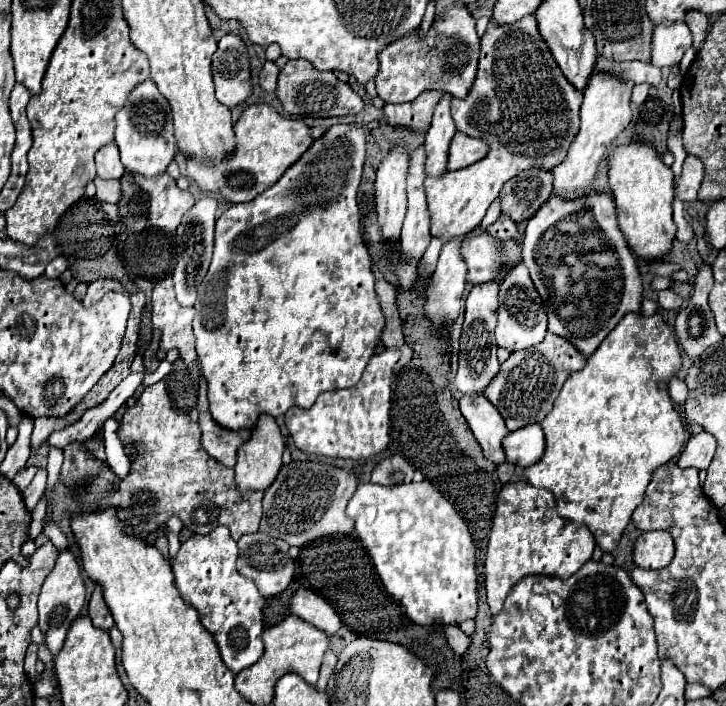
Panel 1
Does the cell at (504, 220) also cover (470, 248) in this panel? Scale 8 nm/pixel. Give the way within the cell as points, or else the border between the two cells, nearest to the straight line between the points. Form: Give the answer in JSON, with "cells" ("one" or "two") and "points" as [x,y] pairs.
{"cells":"two","points":[[486,232],[488,233],[488,236],[494,237],[498,242],[507,242],[513,240],[518,244],[522,244]]}

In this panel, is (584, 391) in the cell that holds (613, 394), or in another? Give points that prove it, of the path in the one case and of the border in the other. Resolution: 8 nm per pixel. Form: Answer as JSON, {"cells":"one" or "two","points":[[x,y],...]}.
{"cells":"one","points":[[599,384]]}

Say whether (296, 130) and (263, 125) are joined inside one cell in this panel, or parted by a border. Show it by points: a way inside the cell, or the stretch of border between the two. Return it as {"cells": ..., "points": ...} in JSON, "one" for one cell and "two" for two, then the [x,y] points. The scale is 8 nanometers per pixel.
{"cells":"one","points":[[297,137],[272,133]]}

